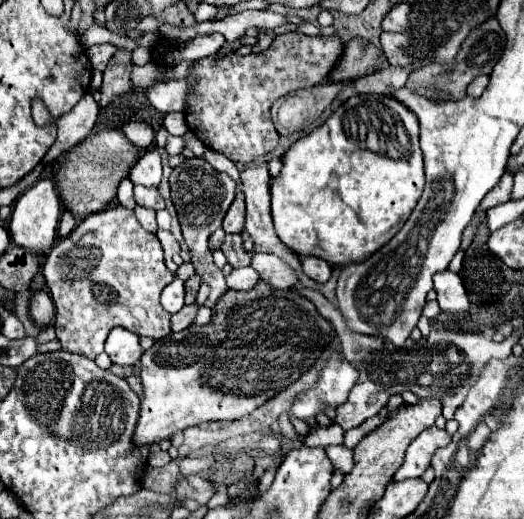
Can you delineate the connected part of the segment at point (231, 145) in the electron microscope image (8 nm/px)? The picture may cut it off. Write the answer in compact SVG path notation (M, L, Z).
M289 31L275 37L271 47L261 55L249 53L239 57L231 53L219 63L213 63L215 55L205 57L191 71L191 75L197 77L197 85L189 85L187 125L205 147L223 153L231 161L251 163L277 147L279 133L271 121L271 105L291 91L323 83L341 51L343 41L335 35L307 37Z

